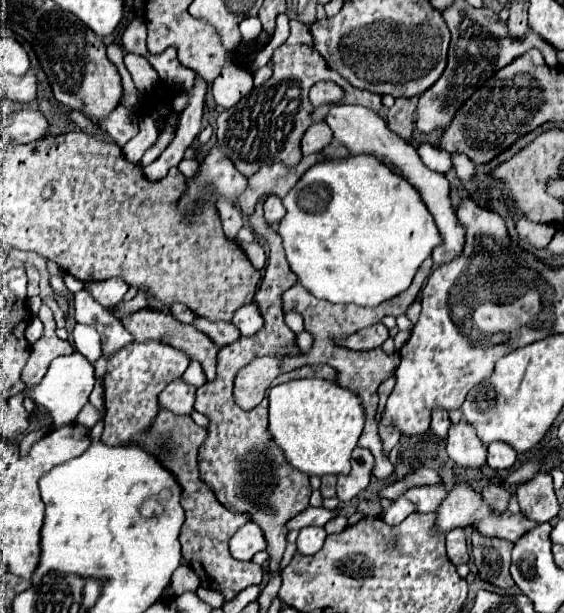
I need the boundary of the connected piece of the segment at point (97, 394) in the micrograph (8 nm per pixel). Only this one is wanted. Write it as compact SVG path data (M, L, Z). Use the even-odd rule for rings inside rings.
M96 380L93 391L89 396L89 402L93 404L101 412L101 416L105 416L105 403L103 398L103 386L102 382Z

